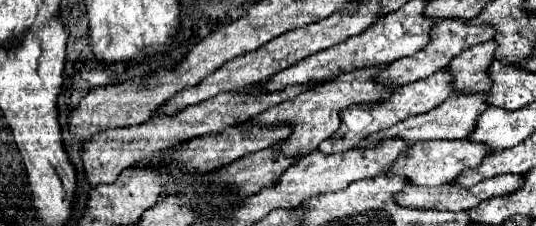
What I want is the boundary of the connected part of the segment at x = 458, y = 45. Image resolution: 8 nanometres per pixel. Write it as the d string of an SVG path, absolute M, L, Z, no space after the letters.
M447 19L447 21L439 21L433 25L433 31L429 33L431 35L431 41L427 43L427 47L423 47L421 51L417 51L417 55L409 55L405 59L397 59L395 63L391 63L389 67L385 67L377 77L375 81L379 83L389 83L393 87L401 87L401 85L407 85L407 83L413 83L413 81L419 81L419 79L425 79L429 75L433 75L435 71L439 69L445 69L451 59L455 55L459 55L461 51L473 47L473 45L479 45L479 43L485 43L485 41L491 41L493 35L495 35L495 29L491 25L471 25L467 21L461 21L461 19Z

